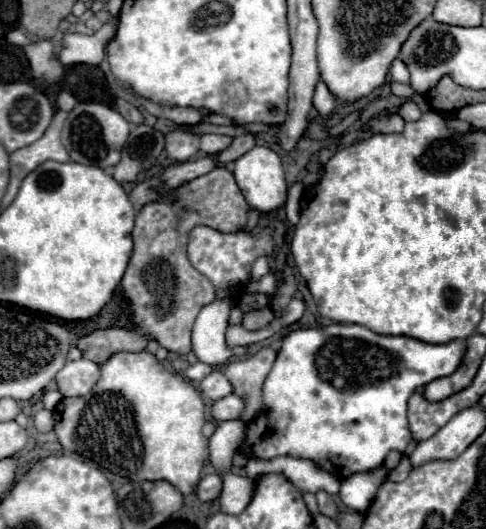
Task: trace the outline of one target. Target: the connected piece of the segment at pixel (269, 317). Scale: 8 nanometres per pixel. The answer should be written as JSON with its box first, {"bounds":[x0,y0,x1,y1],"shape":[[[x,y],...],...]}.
{"bounds":[243,309,275,330],"shape":[[[260,309],[245,314],[251,314],[243,316],[243,325],[248,330],[256,330],[259,328],[259,325],[254,322],[260,322],[260,329],[262,329],[271,323],[275,317],[272,309]]]}

